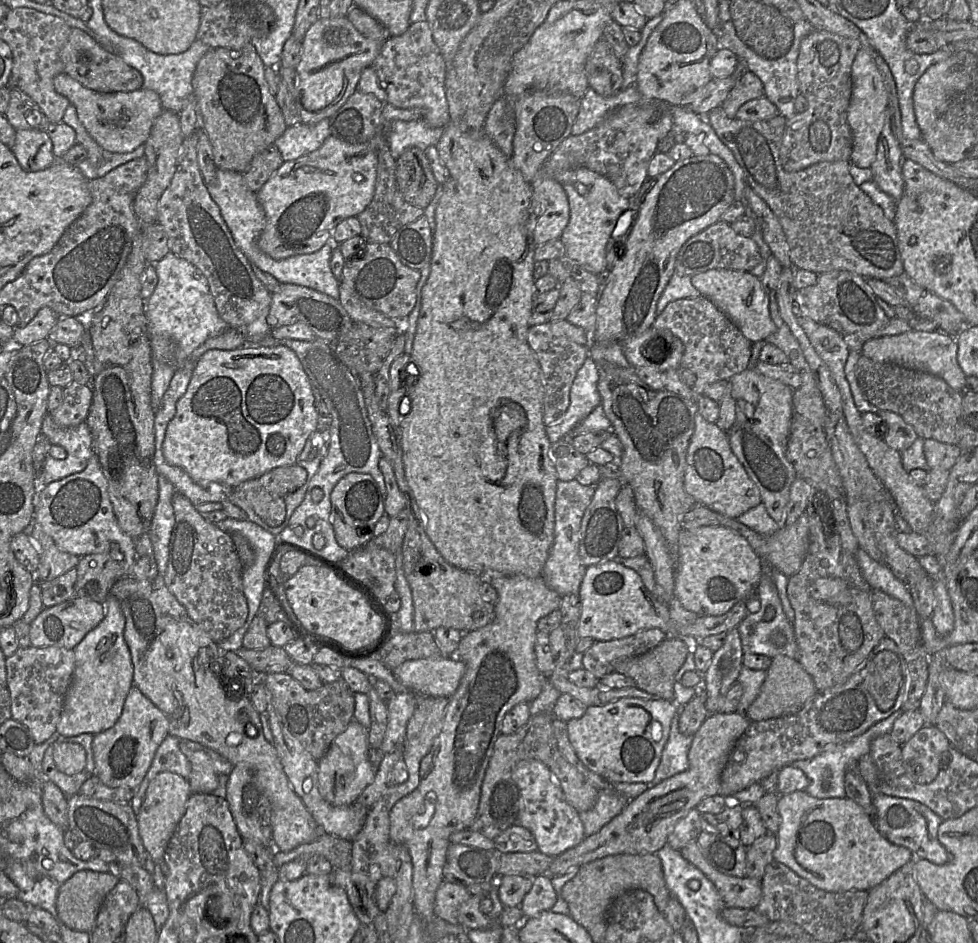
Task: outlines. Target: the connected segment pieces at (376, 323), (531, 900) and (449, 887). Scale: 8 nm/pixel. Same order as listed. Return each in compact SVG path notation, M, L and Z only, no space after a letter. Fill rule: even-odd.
M341 282L339 283L338 301L354 323L365 323L372 327L393 328L398 331L398 320L391 319L381 312L367 307Z
M539 875L533 878L529 892L523 898L521 911L524 919L532 918L543 911L548 911L555 904L557 893L551 882L551 876Z
M444 880L436 891L435 916L458 925L458 910L470 895L465 886Z

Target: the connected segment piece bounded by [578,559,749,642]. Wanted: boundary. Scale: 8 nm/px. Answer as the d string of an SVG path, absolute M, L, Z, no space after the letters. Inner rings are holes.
M619 559L608 560L586 568L580 591L581 614L578 624L580 639L591 638L597 641L610 641L634 635L651 628L663 630L668 637L681 637L691 642L738 627L749 613L746 601L739 601L731 610L720 616L700 616L690 625L674 622L667 605L658 601L646 588L641 576L633 569L624 566Z

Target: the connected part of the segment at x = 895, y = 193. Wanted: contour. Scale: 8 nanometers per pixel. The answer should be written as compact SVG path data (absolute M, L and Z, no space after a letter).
M887 106L884 126L878 139L876 159L870 168L872 180L895 202L900 200L904 191L903 160L901 146L891 129L891 110Z

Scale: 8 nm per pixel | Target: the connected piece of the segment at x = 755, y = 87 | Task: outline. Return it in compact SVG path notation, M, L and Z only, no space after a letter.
M745 70L738 74L735 85L721 108L728 118L735 118L738 109L747 101L764 96L761 80L752 72Z

